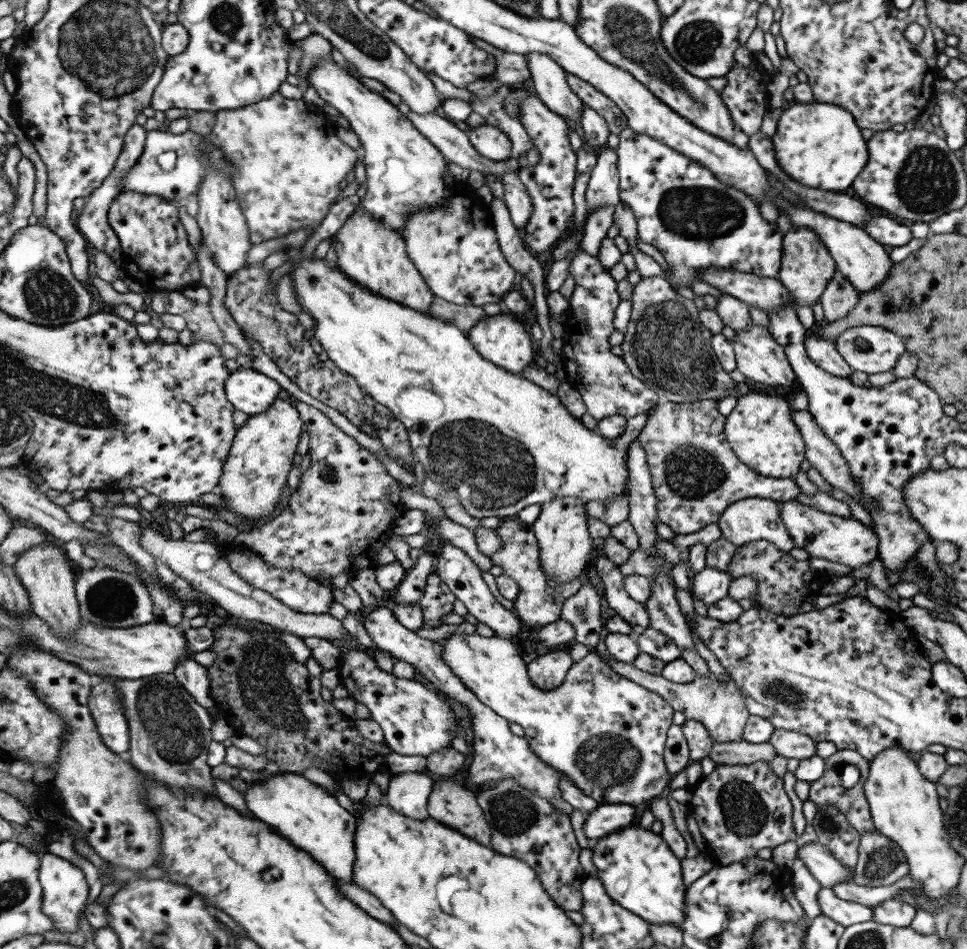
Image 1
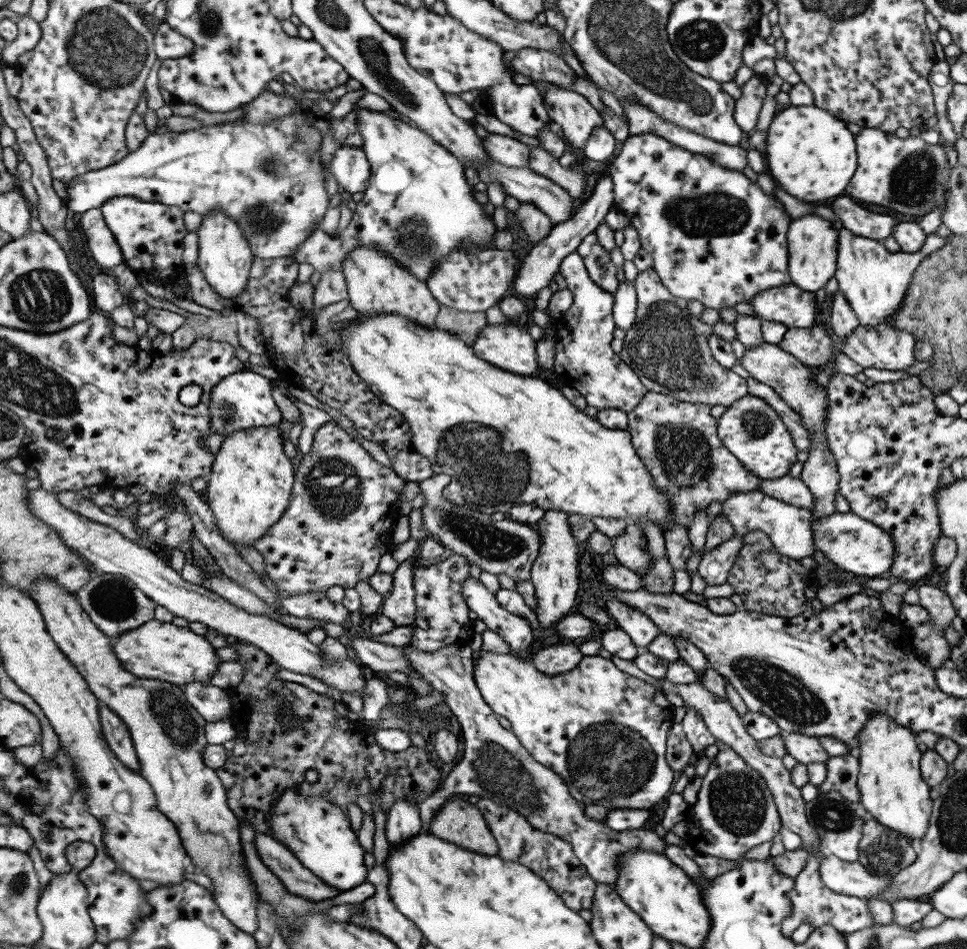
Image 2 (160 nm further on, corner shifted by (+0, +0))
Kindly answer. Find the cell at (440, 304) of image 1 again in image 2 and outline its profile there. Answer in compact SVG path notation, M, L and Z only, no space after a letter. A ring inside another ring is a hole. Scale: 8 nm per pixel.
M442 305L436 321L436 327L455 334L457 339L461 339L469 347L473 345L484 326L484 312L461 312L445 305Z

